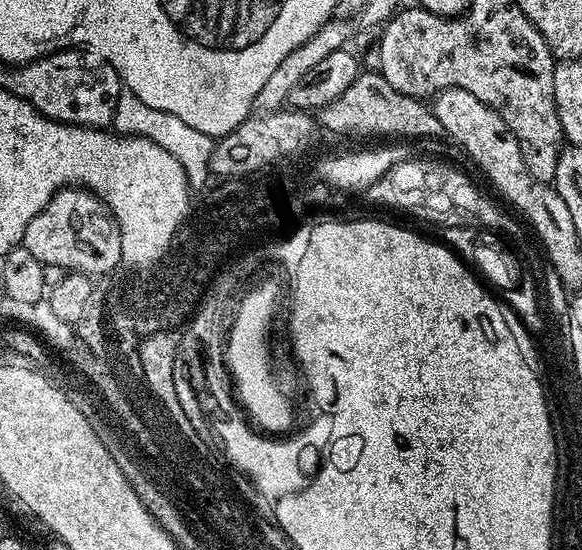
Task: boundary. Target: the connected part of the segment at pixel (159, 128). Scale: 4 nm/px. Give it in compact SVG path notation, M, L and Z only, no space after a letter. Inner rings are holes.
M127 90L121 91L111 127L122 136L141 136L150 142L158 142L162 150L170 150L170 154L178 158L184 173L188 176L189 189L204 190L206 188L204 168L207 168L208 142L211 136L202 134L202 130L194 130L194 126L186 126L182 118L174 118L174 114L166 114L166 110L154 110L154 106L146 106L142 98Z

